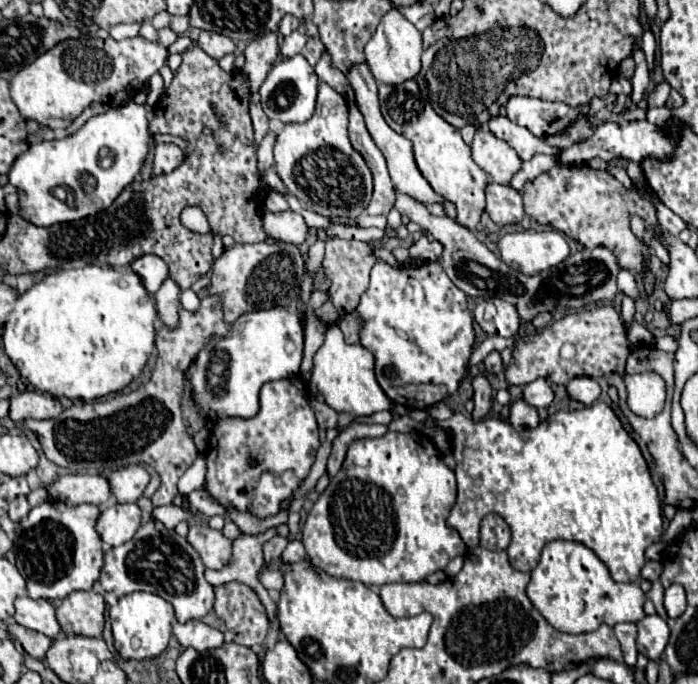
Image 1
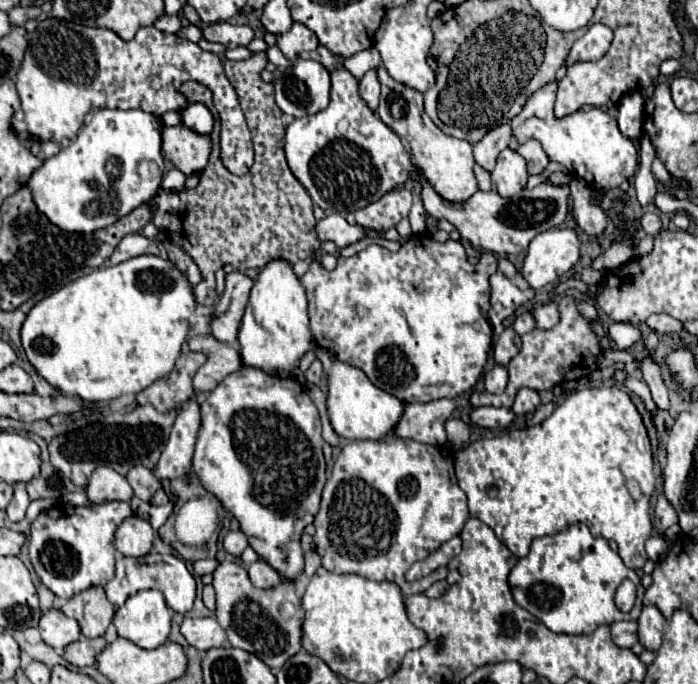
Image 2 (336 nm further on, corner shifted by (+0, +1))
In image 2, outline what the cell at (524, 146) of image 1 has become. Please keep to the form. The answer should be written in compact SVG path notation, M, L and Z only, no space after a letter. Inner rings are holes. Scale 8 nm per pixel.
M527 141L525 145L519 145L517 153L525 157L529 175L539 175L547 167L547 163L549 163L549 157L543 151L543 147L539 145L539 141Z

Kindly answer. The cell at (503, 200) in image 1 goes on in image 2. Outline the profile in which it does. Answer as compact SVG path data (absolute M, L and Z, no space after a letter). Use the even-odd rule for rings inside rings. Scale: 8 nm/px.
M499 125L491 129L479 143L473 145L473 157L475 163L479 163L483 169L491 171L495 167L495 161L499 153L509 147L511 141L511 125Z

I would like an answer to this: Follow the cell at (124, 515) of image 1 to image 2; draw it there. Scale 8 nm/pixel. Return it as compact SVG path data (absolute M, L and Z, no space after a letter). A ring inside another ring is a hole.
M127 517L115 533L117 549L127 557L143 557L151 551L155 531L149 521L141 517Z

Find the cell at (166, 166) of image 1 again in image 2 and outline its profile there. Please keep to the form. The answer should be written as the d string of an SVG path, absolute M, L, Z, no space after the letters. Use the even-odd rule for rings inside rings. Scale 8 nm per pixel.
M185 125L165 127L163 151L181 173L193 175L205 169L211 155L211 139L209 135L195 133Z

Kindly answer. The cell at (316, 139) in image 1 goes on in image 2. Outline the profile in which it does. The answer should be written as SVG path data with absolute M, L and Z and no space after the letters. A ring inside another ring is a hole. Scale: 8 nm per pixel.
M337 69L331 73L331 103L325 111L295 119L285 131L285 155L293 175L299 183L309 191L311 199L325 211L325 213L339 213L347 215L351 211L363 209L369 203L381 199L385 193L405 187L411 179L413 161L411 153L403 147L399 135L391 131L375 111L361 99L359 95L359 81L347 71Z

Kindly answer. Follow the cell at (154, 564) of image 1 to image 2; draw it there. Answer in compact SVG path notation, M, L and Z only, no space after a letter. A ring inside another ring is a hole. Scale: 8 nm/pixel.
M117 553L117 571L115 577L105 585L105 593L107 599L121 607L125 603L127 597L135 595L141 589L159 589L165 597L165 603L169 609L177 611L177 613L187 613L193 607L193 599L195 599L195 579L193 575L187 571L185 563L173 555L159 555L159 553L149 553L145 557L125 557L121 553Z

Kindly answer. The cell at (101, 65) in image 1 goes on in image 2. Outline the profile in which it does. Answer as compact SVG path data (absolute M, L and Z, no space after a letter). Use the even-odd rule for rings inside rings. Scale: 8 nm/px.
M45 19L39 21L37 29L29 33L29 43L25 49L25 57L21 61L21 69L17 73L17 93L21 101L19 109L12 119L12 126L17 132L31 133L33 139L39 141L55 141L61 143L63 139L73 139L83 125L83 117L93 109L141 109L161 117L167 111L183 111L191 103L179 91L185 81L197 81L213 91L213 101L219 111L221 129L221 161L233 175L243 175L253 165L253 143L251 133L247 129L243 111L239 107L235 89L227 81L223 73L223 63L215 53L203 51L197 43L181 39L179 35L163 33L155 27L143 27L137 31L135 39L123 41L109 29L99 27L85 27L65 19Z

